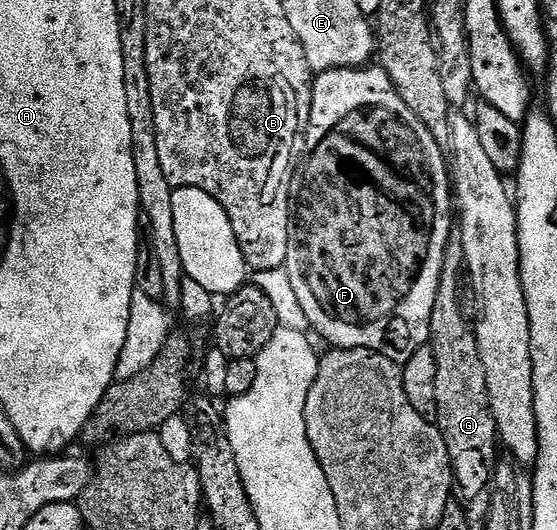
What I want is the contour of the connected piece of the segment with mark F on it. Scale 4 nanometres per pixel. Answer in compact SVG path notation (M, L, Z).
M363 66L363 67L360 67L360 68L330 68L330 69L329 69L329 70L327 70L327 71L326 71L326 72L319 72L319 73L317 73L317 75L315 75L315 76L314 76L314 77L313 77L313 80L312 80L312 87L311 87L311 89L310 89L310 93L311 93L311 94L312 94L312 102L311 102L311 103L310 103L310 124L309 124L309 125L308 125L308 126L307 126L307 128L306 128L306 142L305 142L305 145L304 145L304 152L305 152L305 155L307 155L307 154L308 154L308 155L310 155L310 157L308 157L308 158L307 158L307 160L306 160L306 161L304 161L304 162L303 162L303 164L302 164L302 161L301 161L301 164L300 164L300 171L299 171L299 172L298 172L298 173L297 173L297 176L296 176L296 187L295 187L295 188L294 188L294 189L293 189L293 192L292 192L292 211L291 211L291 214L290 214L290 237L289 237L289 238L288 238L288 254L287 254L287 255L286 255L286 262L285 262L285 265L284 265L284 267L285 267L285 269L286 269L286 273L287 273L287 274L288 274L288 278L292 278L292 286L293 286L293 288L295 288L295 289L296 289L296 298L300 298L300 306L301 306L301 307L302 307L302 309L303 309L303 310L304 310L304 314L308 314L308 322L309 322L309 323L310 323L310 326L311 326L311 329L313 329L313 331L314 331L314 332L315 332L315 333L316 333L316 332L317 332L317 331L318 331L318 332L319 332L319 334L320 334L320 335L322 335L322 336L323 336L323 338L324 338L324 339L326 339L326 340L327 340L327 342L328 342L328 343L327 343L327 345L330 345L330 346L333 346L333 347L336 347L336 348L367 348L367 349L368 349L368 350L372 350L372 351L373 351L373 352L379 352L379 353L380 353L380 354L384 354L384 355L385 355L385 356L387 356L387 357L388 357L388 358L392 358L392 359L393 359L393 360L395 360L395 361L396 361L396 363L397 363L397 364L398 364L398 365L400 365L400 366L401 366L401 365L404 365L404 364L406 364L406 363L407 363L407 362L408 362L408 358L412 358L412 354L416 354L416 350L420 350L420 346L424 346L424 345L425 345L425 344L429 344L429 343L430 343L430 323L431 323L431 322L432 322L432 306L436 306L436 294L437 294L437 293L438 293L438 287L439 287L439 286L440 286L440 274L441 274L441 273L442 273L442 263L443 263L443 262L444 262L444 254L445 254L445 253L446 253L446 246L447 246L447 244L449 244L449 243L450 243L450 241L451 241L451 239L452 239L452 233L450 233L450 200L451 200L451 204L452 204L452 172L451 172L451 169L450 169L450 168L449 168L449 167L448 167L448 156L447 156L447 153L446 153L446 152L445 152L445 151L444 151L444 148L443 148L443 145L441 145L441 144L438 144L438 143L437 143L437 142L436 142L436 138L432 138L432 130L428 130L428 126L424 126L424 122L420 122L420 118L416 118L416 114L415 114L415 113L414 113L414 112L413 112L413 111L412 111L412 110L408 110L408 106L404 106L404 98L400 98L400 94L396 94L396 90L395 90L395 89L394 89L394 87L393 87L393 86L392 86L392 82L391 82L391 81L390 81L390 79L389 79L389 78L388 78L388 74L387 74L387 73L386 73L386 72L385 72L385 71L384 71L384 70L383 70L383 69L382 69L382 68L381 68L381 67L380 67L380 66Z

